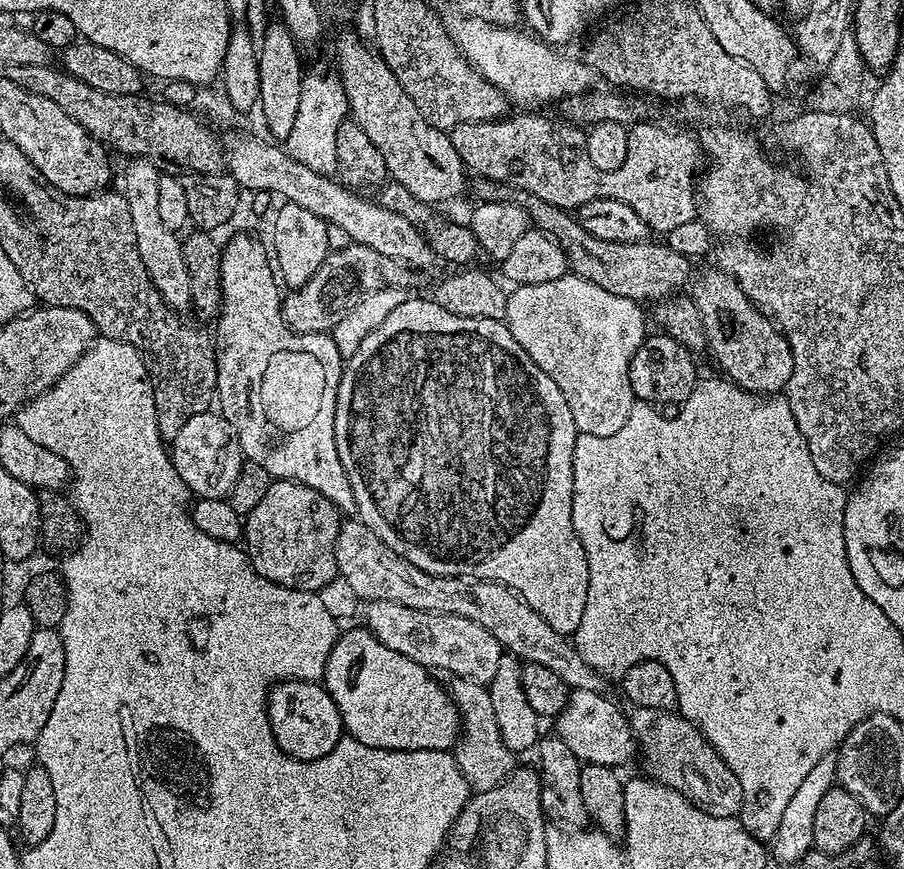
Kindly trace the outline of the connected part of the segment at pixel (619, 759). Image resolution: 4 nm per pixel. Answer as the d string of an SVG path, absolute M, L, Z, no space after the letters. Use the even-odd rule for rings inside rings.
M572 690L569 691L566 706L557 716L554 717L555 735L559 736L566 746L570 746L570 751L575 754L584 764L601 764L616 768L627 762L638 748L638 741L632 731L629 717L624 716L624 712L612 700L607 700L604 692L594 692L592 690Z

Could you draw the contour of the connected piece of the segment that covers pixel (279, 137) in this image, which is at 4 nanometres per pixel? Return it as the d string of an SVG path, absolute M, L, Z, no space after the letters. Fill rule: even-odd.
M276 20L264 32L258 44L259 98L258 108L262 110L264 122L275 141L284 142L292 130L298 111L300 90L304 80L302 56L293 36L285 25Z

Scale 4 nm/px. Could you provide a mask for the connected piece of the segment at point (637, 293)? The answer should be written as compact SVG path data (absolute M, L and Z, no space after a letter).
M483 179L476 180L473 184L471 181L470 184L471 191L472 188L476 191L477 201L507 200L510 197L513 204L522 206L528 211L529 221L539 231L557 240L560 249L568 255L569 269L575 275L586 278L586 282L594 282L594 286L602 286L602 290L610 290L610 294L637 302L645 302L644 300L663 302L675 297L683 289L680 287L692 276L693 261L675 252L667 243L626 244L594 238L589 232L582 230L579 219L575 215L554 206L543 196L534 196L531 192L523 190L514 191L513 185L503 180Z

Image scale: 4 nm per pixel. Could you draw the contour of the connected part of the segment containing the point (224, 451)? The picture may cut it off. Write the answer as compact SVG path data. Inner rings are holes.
M216 410L194 414L194 418L190 418L170 441L170 455L178 478L186 482L193 497L201 500L225 499L234 482L238 482L238 474L246 463L234 426L230 426L228 419Z

